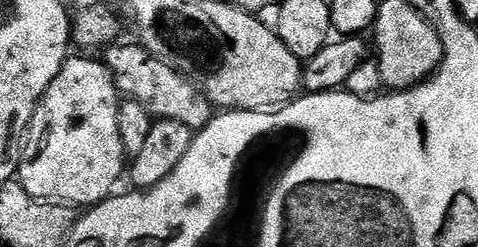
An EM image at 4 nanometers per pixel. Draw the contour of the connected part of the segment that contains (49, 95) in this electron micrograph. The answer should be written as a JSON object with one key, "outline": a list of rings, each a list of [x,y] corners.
{"outline":[[[82,57],[86,58],[67,58],[56,80],[48,84],[30,122],[26,141],[22,144],[22,159],[16,175],[17,185],[22,186],[28,196],[39,198],[41,202],[55,202],[58,206],[71,208],[89,208],[111,197],[116,190],[114,185],[121,178],[123,181],[124,167],[128,162],[124,144],[120,144],[120,95],[114,87],[114,78],[101,61],[93,62],[90,59],[93,57]]]}

